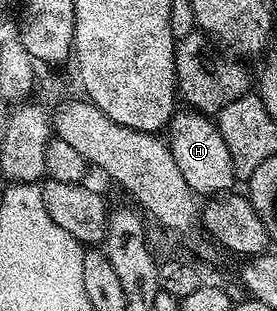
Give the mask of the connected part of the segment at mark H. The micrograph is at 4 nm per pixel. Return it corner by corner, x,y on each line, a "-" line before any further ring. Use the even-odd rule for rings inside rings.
182,109
175,114
168,124
168,142
172,157
176,157
176,166
184,181
194,191
195,196
221,197
231,190
236,183
232,153
228,153
228,145
224,145
224,137
220,137
217,122
201,111

